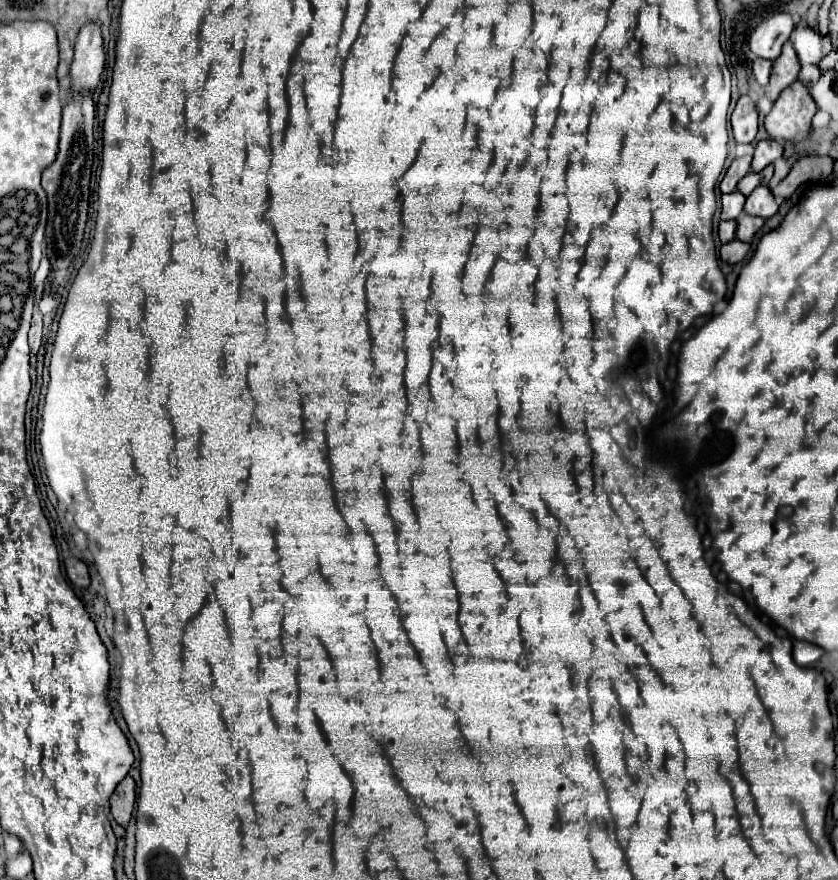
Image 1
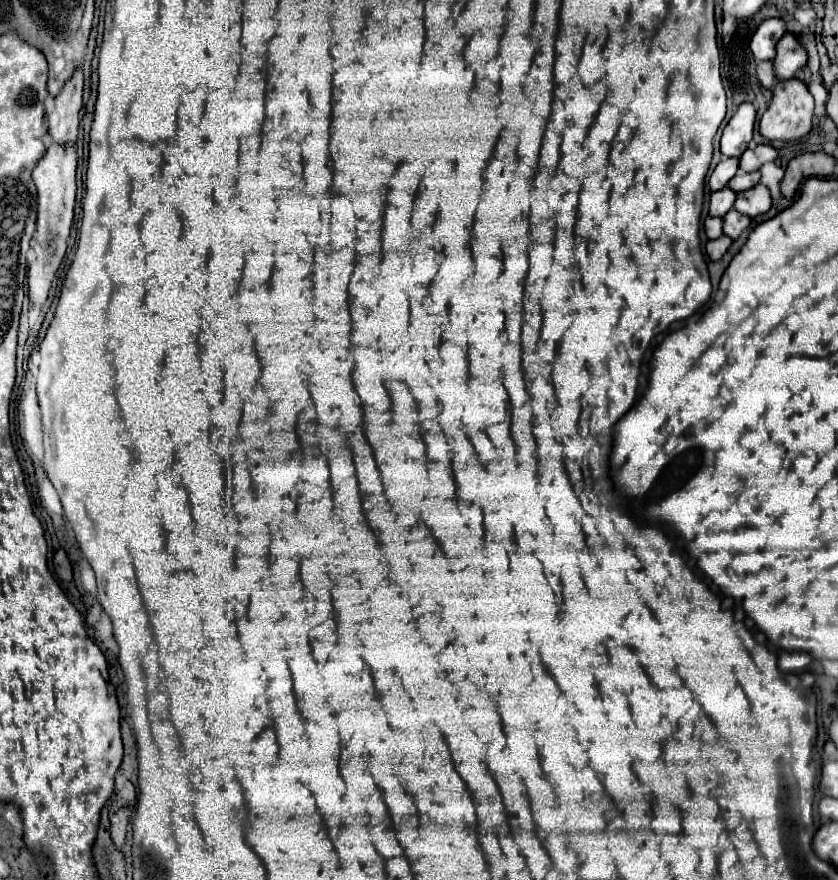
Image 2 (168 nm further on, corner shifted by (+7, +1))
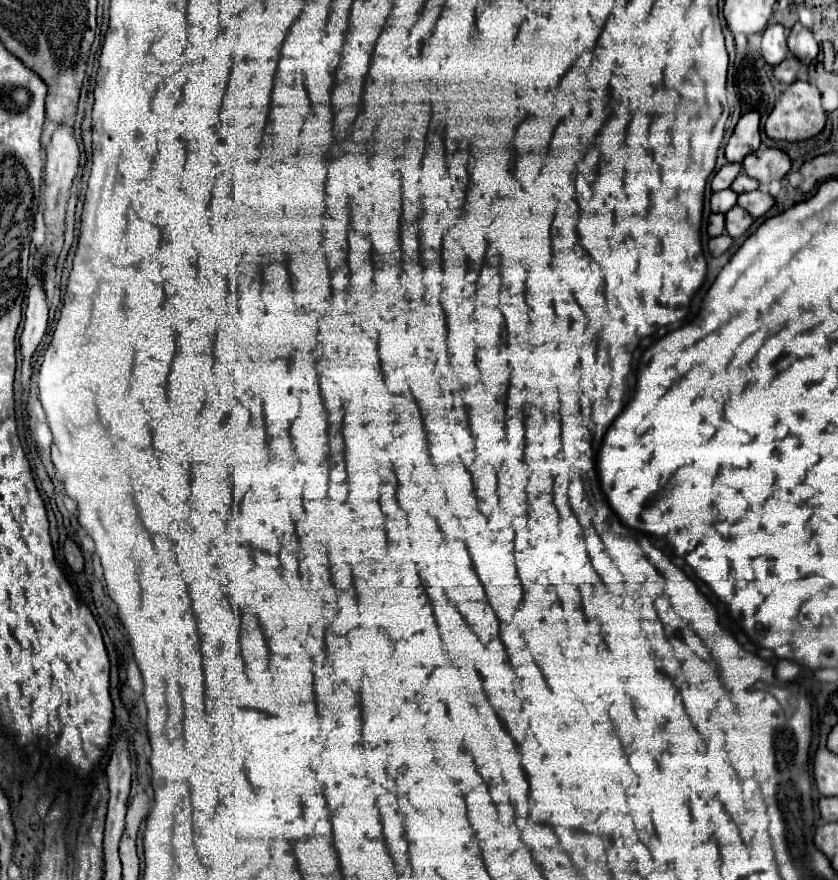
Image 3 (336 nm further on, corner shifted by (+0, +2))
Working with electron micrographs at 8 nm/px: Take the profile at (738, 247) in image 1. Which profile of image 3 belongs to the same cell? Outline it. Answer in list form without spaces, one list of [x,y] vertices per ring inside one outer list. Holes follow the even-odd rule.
[[[721,234],[721,236],[709,240],[709,252],[711,252],[713,256],[721,256],[731,244],[733,244],[733,238],[727,236],[727,234]]]

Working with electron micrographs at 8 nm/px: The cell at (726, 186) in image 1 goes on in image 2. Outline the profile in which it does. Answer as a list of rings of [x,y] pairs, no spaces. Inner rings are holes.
[[[724,159],[724,161],[720,161],[720,163],[716,165],[716,169],[714,169],[714,173],[710,175],[710,181],[708,181],[710,189],[712,189],[712,191],[718,191],[718,189],[726,187],[726,183],[728,183],[736,173],[738,173],[738,159]]]

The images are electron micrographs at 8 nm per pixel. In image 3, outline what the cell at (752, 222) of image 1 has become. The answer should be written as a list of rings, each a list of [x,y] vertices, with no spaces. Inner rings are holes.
[[[733,206],[733,208],[725,214],[725,230],[727,230],[727,234],[733,236],[733,238],[743,236],[743,234],[749,230],[751,224],[753,224],[751,214],[745,212],[745,210],[739,208],[739,206]]]

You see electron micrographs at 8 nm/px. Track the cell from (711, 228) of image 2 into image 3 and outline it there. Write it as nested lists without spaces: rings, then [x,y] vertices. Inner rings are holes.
[[[711,214],[709,216],[709,226],[707,226],[709,236],[719,236],[725,232],[725,214]]]

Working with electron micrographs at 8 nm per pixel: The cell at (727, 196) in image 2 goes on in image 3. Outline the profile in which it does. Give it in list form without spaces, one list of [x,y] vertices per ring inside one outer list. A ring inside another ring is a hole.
[[[721,190],[721,192],[715,192],[711,196],[711,210],[713,212],[729,212],[737,202],[737,194],[733,190]]]

